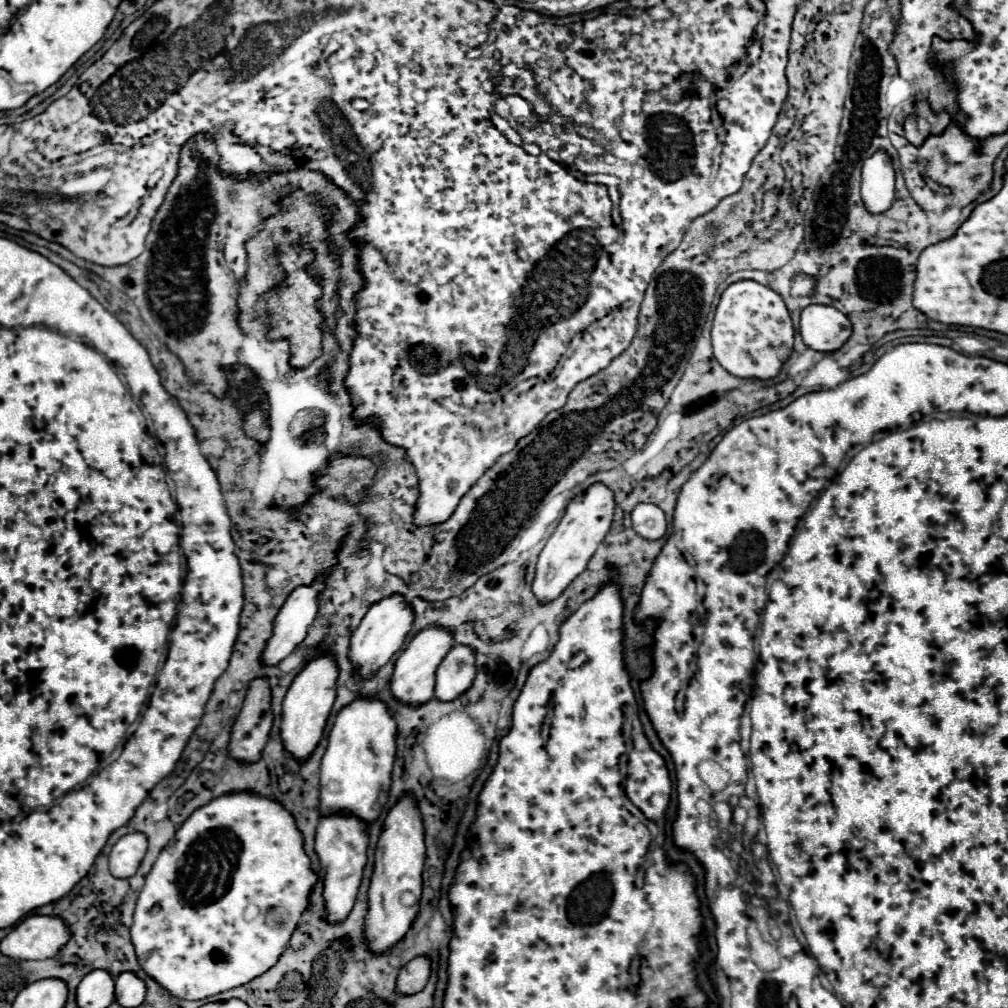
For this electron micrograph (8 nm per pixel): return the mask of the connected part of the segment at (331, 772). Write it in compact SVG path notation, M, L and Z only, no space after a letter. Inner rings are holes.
M360 696L344 706L330 730L328 748L320 766L320 812L350 812L372 824L386 804L392 766L396 760L396 718L384 700Z

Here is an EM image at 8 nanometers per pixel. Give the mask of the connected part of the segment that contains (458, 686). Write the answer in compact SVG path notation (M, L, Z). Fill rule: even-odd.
M456 644L436 670L434 696L442 702L462 696L476 678L476 650L472 646Z

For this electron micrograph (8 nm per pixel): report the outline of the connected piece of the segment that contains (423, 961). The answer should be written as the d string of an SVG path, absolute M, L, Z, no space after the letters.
M416 956L414 960L410 960L398 976L398 992L400 994L414 994L420 992L430 976L430 958L428 956Z

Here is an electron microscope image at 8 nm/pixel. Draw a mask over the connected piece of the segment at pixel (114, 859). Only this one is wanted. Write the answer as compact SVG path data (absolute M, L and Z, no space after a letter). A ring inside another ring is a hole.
M142 832L122 836L110 852L110 872L116 878L130 878L136 874L148 850L148 838Z

